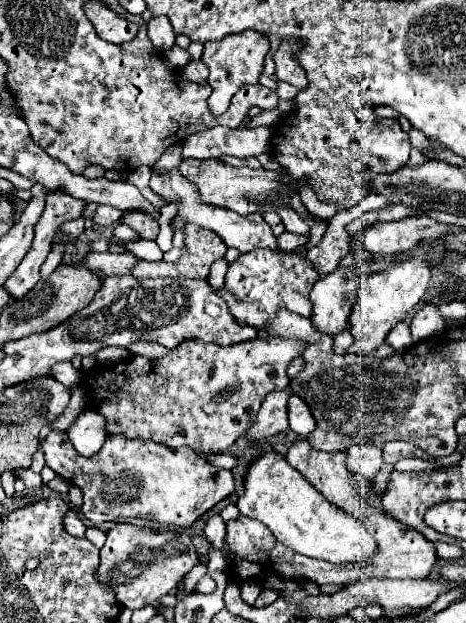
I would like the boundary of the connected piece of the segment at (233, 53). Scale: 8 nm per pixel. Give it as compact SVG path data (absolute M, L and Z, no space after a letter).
M243 31L235 35L227 35L219 41L209 41L205 43L201 61L209 67L209 79L207 83L211 85L213 93L209 95L209 109L213 115L221 115L227 111L231 97L247 83L257 83L259 75L265 65L265 57L269 53L271 45L269 39L257 31Z

